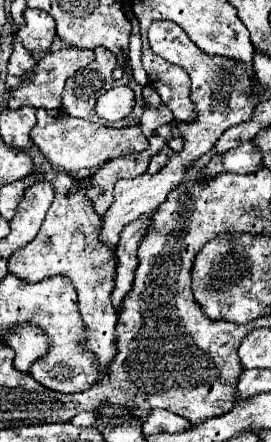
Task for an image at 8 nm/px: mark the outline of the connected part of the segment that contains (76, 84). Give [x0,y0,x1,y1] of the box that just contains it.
[63,46,139,124]

